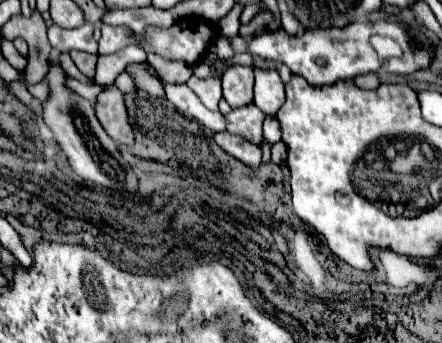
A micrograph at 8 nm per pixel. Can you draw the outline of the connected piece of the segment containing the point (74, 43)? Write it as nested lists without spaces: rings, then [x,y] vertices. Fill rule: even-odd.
[[[57,24],[49,26],[49,42],[57,52],[71,52],[71,50],[83,50],[97,54],[97,40],[93,38],[95,24],[83,24],[77,30],[65,30]]]

